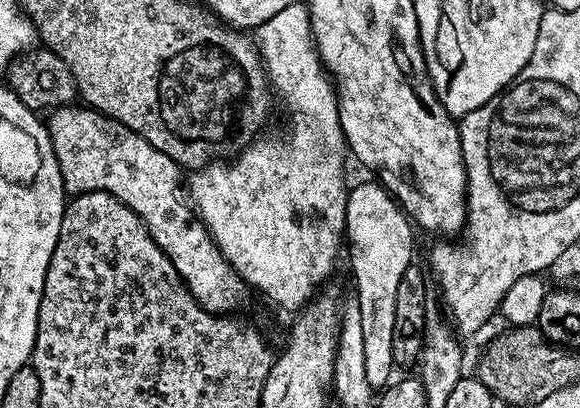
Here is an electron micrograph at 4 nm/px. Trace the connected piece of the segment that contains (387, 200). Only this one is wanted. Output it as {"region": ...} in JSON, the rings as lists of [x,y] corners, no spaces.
{"region":[[[377,181],[351,186],[346,197],[346,233],[345,242],[350,243],[350,271],[354,274],[356,302],[360,305],[360,326],[364,332],[364,366],[368,372],[370,386],[382,389],[391,382],[390,374],[396,371],[392,357],[392,337],[394,336],[394,318],[396,317],[396,289],[404,269],[414,262],[414,231],[411,220],[398,205],[397,199]]]}

